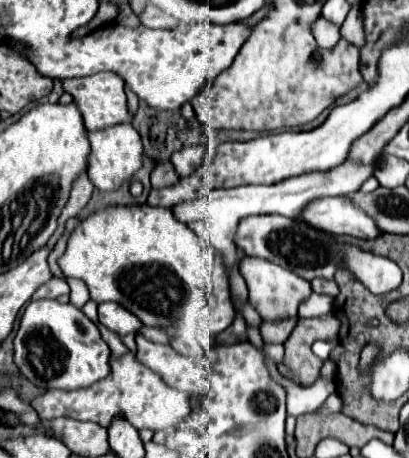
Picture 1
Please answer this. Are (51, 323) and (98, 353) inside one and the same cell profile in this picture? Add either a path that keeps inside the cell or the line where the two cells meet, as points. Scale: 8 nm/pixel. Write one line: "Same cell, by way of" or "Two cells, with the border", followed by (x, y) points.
Same cell, by way of (68, 342)

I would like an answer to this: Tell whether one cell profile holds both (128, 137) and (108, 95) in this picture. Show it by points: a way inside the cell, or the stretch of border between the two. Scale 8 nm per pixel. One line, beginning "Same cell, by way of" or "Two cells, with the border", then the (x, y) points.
Two cells, with the border (88, 132), (104, 129), (104, 127), (111, 127), (112, 125), (119, 125), (120, 123), (131, 122)

